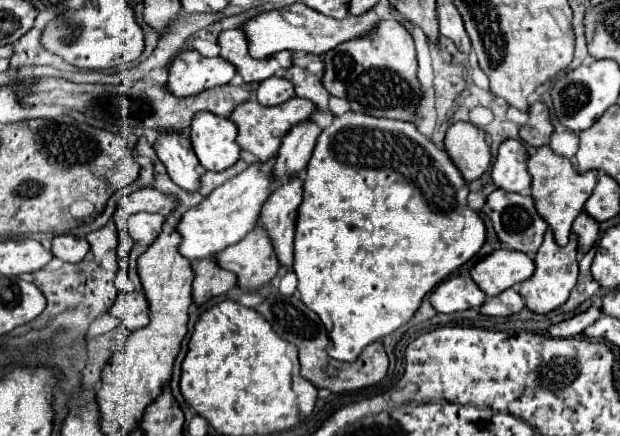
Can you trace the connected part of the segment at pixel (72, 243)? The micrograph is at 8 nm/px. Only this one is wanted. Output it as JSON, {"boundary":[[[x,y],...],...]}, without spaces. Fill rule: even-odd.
{"boundary":[[[59,234],[51,240],[51,254],[61,258],[63,262],[81,262],[89,252],[89,244],[85,238],[77,238],[73,234]]]}

